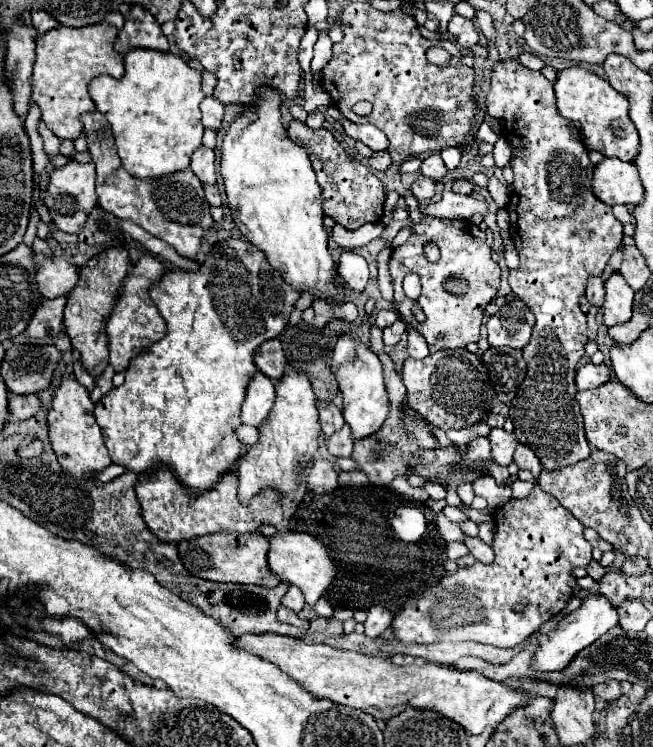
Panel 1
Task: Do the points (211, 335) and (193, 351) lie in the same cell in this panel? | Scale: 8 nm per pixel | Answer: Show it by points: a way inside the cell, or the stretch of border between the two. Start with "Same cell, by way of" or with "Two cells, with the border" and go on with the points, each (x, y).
Same cell, by way of (196, 335)

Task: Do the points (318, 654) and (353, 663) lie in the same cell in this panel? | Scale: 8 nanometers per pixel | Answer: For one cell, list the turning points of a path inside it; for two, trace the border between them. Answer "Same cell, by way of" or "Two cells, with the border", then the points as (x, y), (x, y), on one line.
Same cell, by way of (339, 655)

